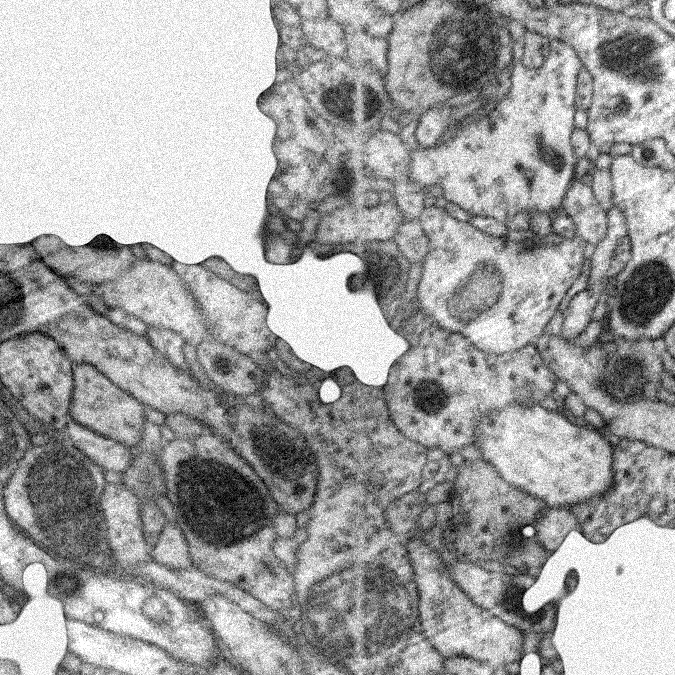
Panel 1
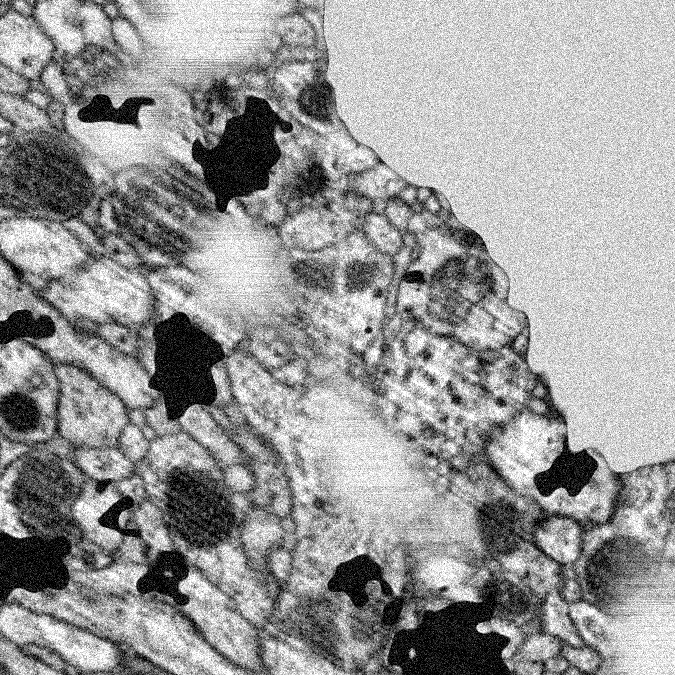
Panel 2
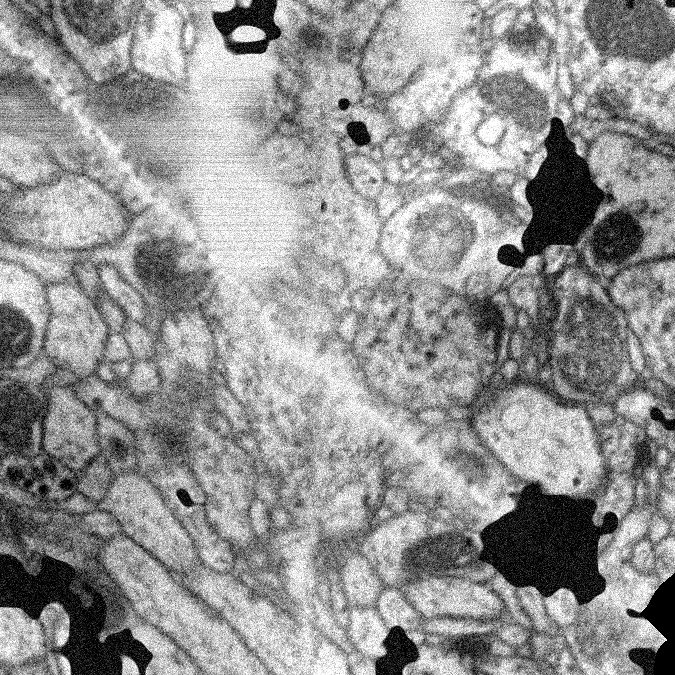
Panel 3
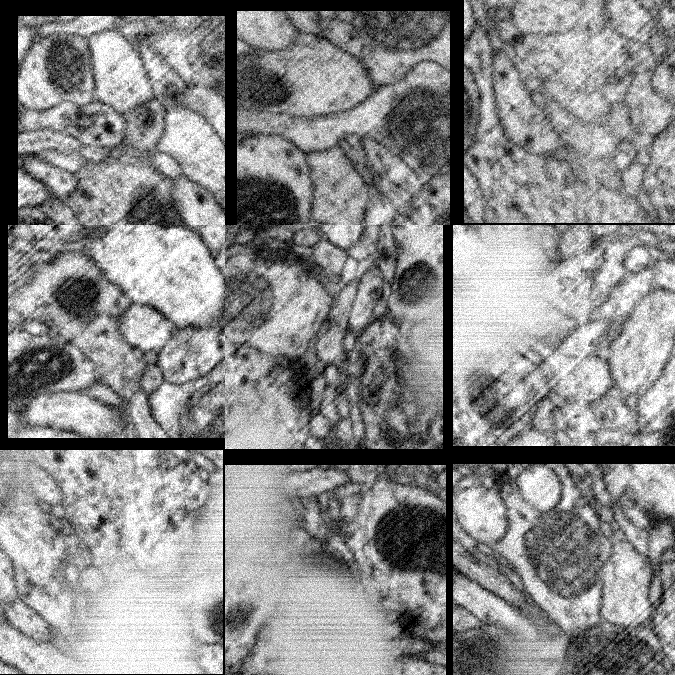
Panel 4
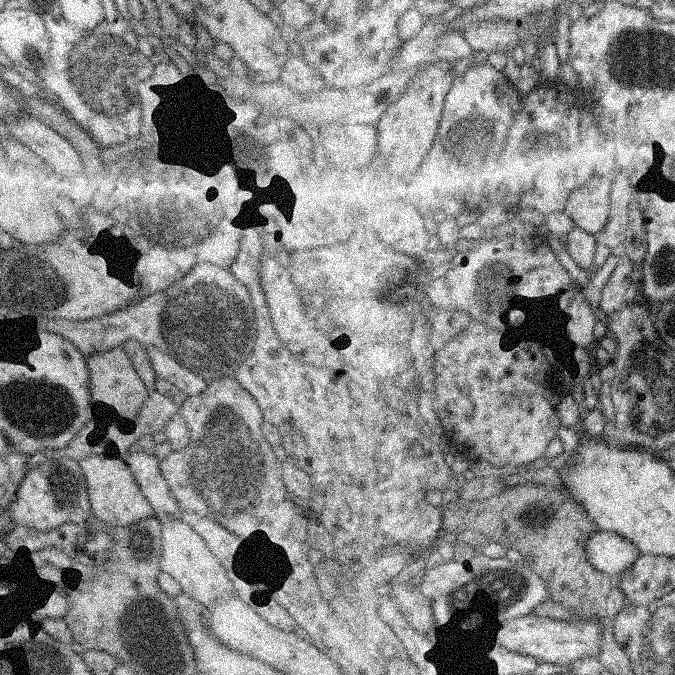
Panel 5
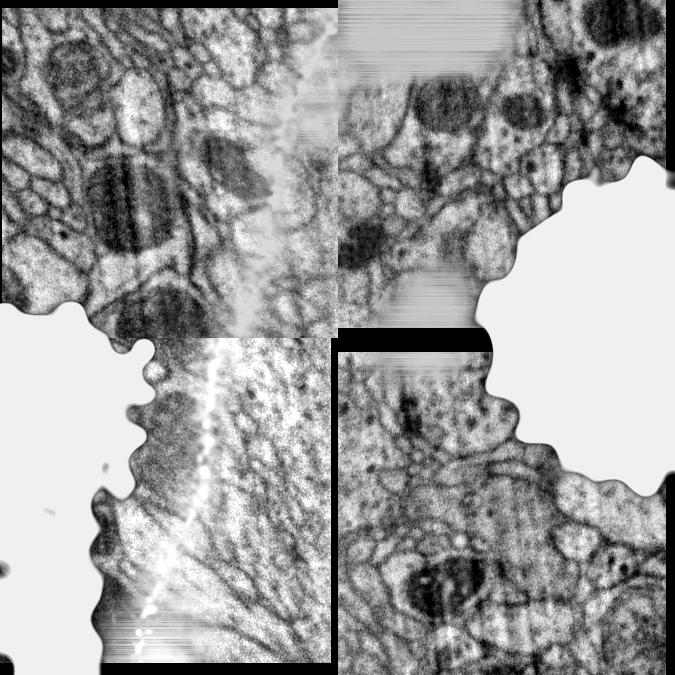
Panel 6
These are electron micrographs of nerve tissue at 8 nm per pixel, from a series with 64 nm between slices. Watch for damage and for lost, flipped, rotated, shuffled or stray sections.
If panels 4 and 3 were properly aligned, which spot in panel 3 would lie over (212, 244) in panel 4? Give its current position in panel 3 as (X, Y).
(607, 429)

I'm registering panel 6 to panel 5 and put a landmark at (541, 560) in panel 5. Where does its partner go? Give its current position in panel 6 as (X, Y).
(502, 547)

